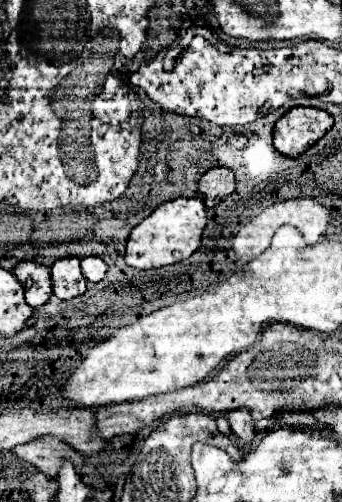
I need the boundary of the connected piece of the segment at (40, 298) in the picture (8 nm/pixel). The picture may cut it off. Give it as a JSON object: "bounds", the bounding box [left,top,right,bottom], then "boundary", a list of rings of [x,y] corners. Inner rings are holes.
{"bounds":[16,262,52,308],"boundary":[[[20,262],[16,266],[16,278],[26,290],[26,302],[32,308],[46,304],[52,296],[52,278],[50,268],[36,262]]]}

